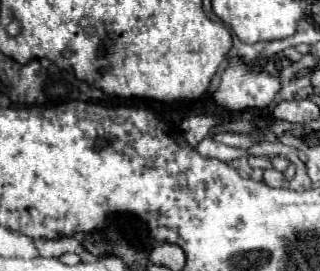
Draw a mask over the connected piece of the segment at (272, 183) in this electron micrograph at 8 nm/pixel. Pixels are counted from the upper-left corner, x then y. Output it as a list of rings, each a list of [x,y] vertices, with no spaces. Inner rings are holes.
[[[267,169],[267,171],[263,173],[263,181],[265,181],[269,187],[281,187],[281,185],[285,183],[283,175],[281,175],[277,169]]]

